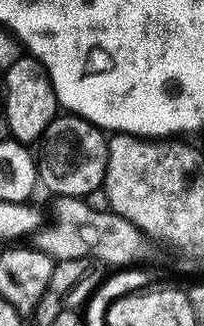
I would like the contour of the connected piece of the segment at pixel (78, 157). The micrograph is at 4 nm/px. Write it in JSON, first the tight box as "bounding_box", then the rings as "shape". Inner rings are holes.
{"bounding_box":[37,115,108,199],"shape":[[[56,115],[41,138],[43,150],[37,153],[37,168],[42,188],[44,185],[55,197],[77,197],[80,199],[85,199],[89,195],[89,191],[102,189],[107,170],[108,140],[108,134],[104,130],[97,128],[93,123],[89,123],[84,117]]]}

